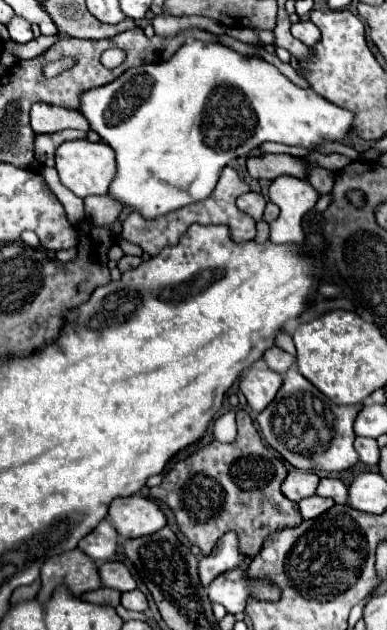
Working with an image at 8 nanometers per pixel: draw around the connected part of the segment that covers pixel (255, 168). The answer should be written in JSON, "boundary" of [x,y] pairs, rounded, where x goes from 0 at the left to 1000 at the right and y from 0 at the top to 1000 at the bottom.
{"boundary":[[[680,246],[680,249],[649,249],[638,256],[638,268],[654,284],[690,284],[721,278],[757,278],[773,284],[788,284],[788,259],[773,249],[752,246]]]}

